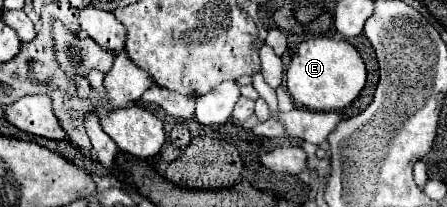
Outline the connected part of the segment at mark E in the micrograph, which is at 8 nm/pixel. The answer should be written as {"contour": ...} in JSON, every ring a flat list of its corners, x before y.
{"contour":[[313,36,299,44,297,54,293,56,287,68,285,84,297,106,305,106,309,110,319,112,331,112,351,104,363,90,365,78,367,72,363,58,353,44,327,36]]}

